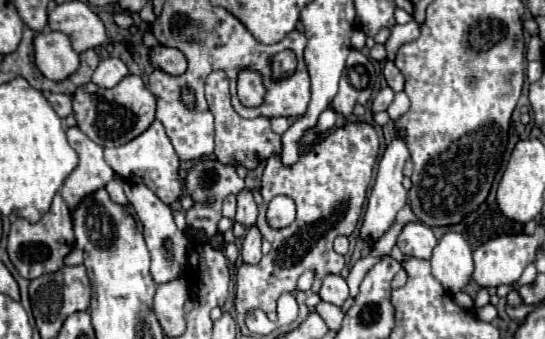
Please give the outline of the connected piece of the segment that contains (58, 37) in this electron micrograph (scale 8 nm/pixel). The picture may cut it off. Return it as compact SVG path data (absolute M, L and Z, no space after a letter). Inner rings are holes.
M36 32L36 42L34 42L34 58L36 58L36 66L38 70L50 78L50 80L64 80L66 76L70 76L72 72L78 70L80 66L80 54L74 52L70 40L66 34L62 32Z

